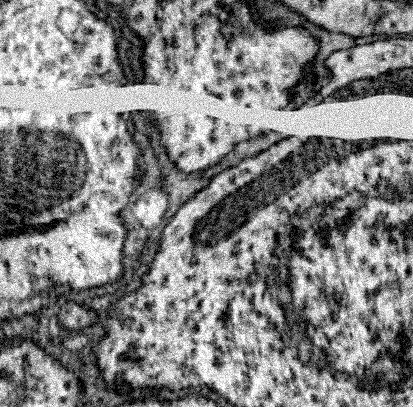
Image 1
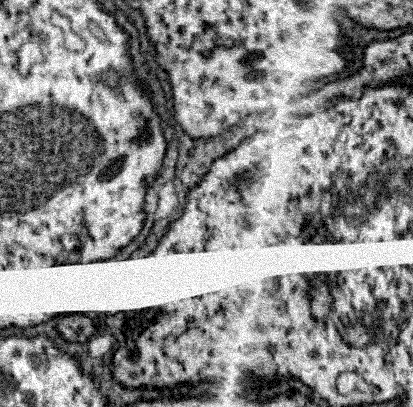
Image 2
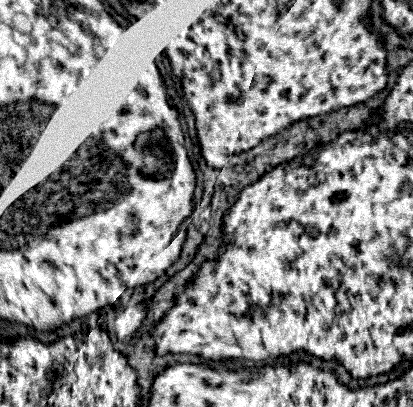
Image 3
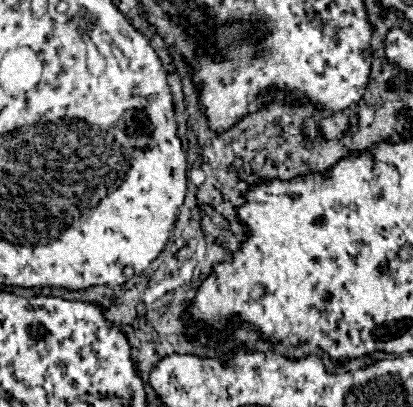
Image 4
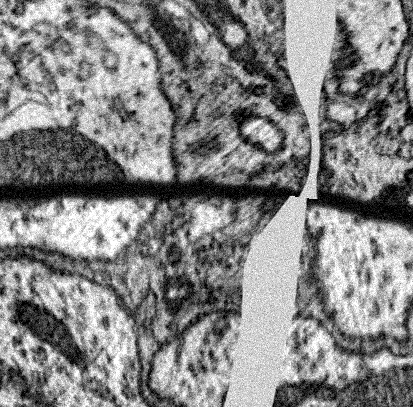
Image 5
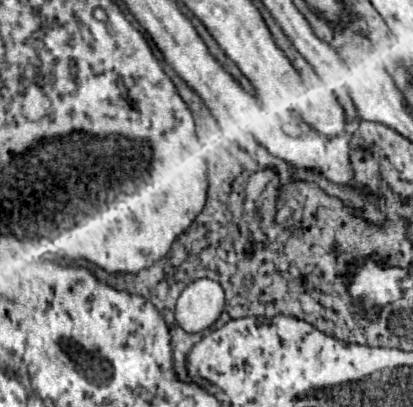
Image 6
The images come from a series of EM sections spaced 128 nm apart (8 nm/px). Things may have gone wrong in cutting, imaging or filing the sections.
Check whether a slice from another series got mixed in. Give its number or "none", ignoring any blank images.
none

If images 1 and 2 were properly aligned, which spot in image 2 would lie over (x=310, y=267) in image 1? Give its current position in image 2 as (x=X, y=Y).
(x=312, y=236)

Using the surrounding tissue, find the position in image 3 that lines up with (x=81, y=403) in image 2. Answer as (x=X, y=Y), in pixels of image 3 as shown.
(x=105, y=393)

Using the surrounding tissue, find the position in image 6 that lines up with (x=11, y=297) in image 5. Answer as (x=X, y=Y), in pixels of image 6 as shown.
(x=27, y=311)

